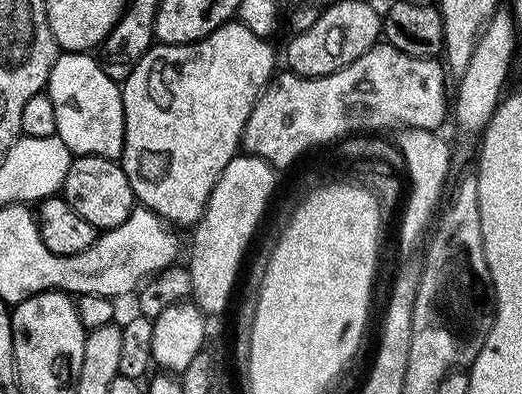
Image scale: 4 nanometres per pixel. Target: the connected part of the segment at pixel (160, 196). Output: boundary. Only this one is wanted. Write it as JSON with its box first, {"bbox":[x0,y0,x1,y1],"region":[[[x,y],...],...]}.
{"bbox":[119,21,279,227],"region":[[[240,21],[227,23],[220,27],[211,37],[207,37],[198,43],[188,43],[182,47],[167,47],[164,45],[154,45],[149,52],[135,65],[134,72],[131,73],[128,80],[123,83],[126,113],[126,137],[125,148],[122,151],[119,160],[121,168],[127,173],[128,180],[131,181],[131,189],[133,190],[134,200],[142,208],[153,211],[162,219],[170,222],[172,226],[185,227],[196,226],[201,222],[202,216],[205,215],[207,205],[211,201],[211,193],[215,189],[215,185],[219,185],[219,177],[223,177],[223,169],[227,169],[227,165],[231,165],[231,161],[236,159],[243,147],[245,130],[247,129],[247,121],[251,117],[251,113],[255,109],[257,102],[261,100],[261,95],[265,88],[273,82],[278,74],[277,55],[279,59],[279,51],[272,47],[268,38],[261,38],[244,26]]]}

